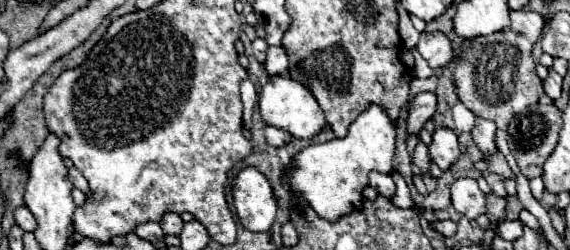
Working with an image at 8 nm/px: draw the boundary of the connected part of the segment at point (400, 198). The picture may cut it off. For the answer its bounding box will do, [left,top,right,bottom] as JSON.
[390,173,414,207]

